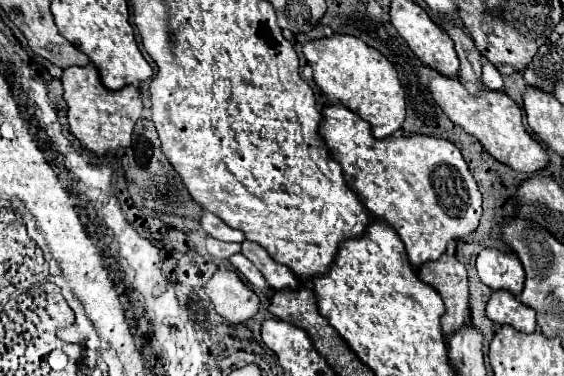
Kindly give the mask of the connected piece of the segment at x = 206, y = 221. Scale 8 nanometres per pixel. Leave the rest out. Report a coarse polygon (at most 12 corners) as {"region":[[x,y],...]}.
{"region":[[202,210],[200,224],[222,242],[242,242],[244,234]]}

